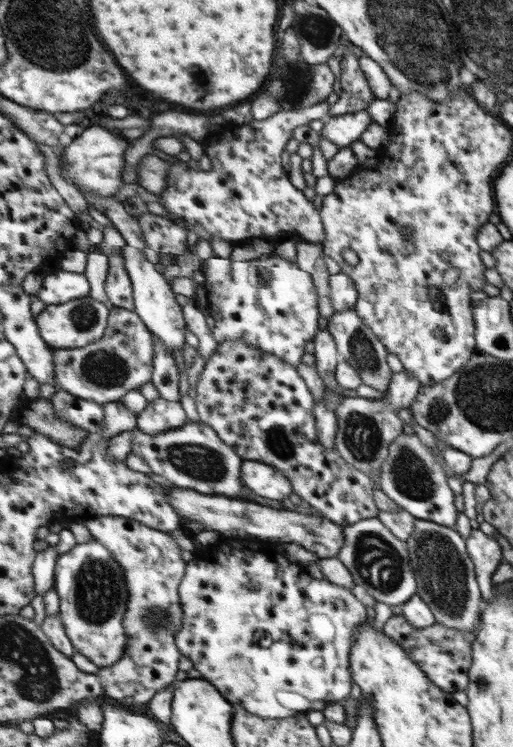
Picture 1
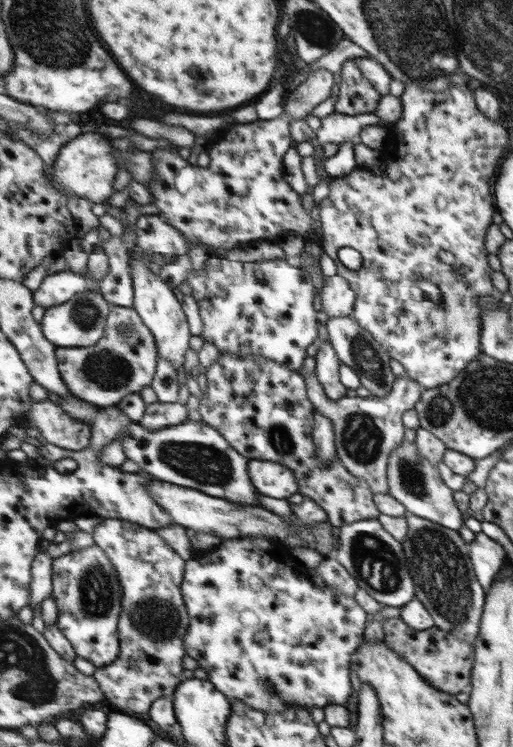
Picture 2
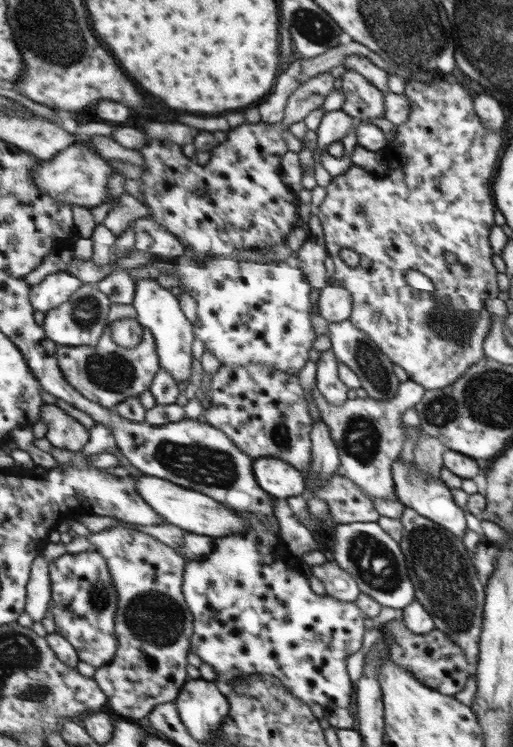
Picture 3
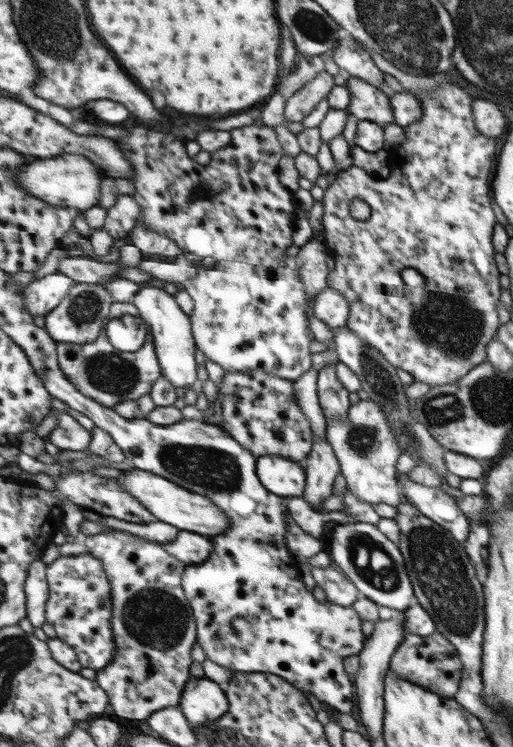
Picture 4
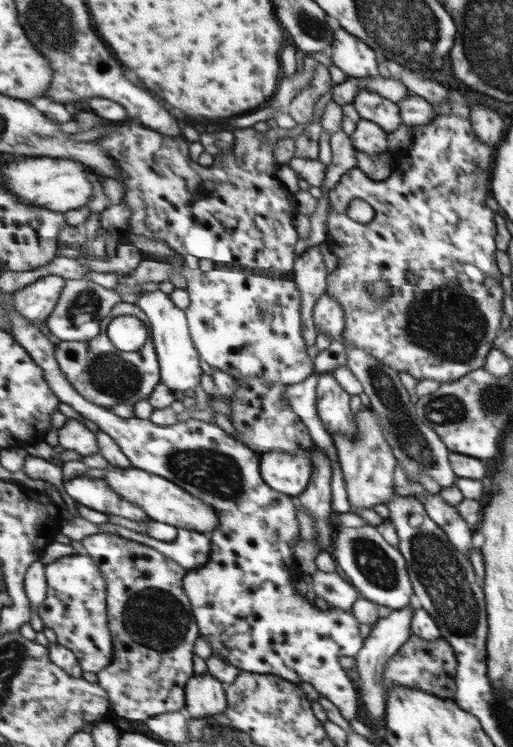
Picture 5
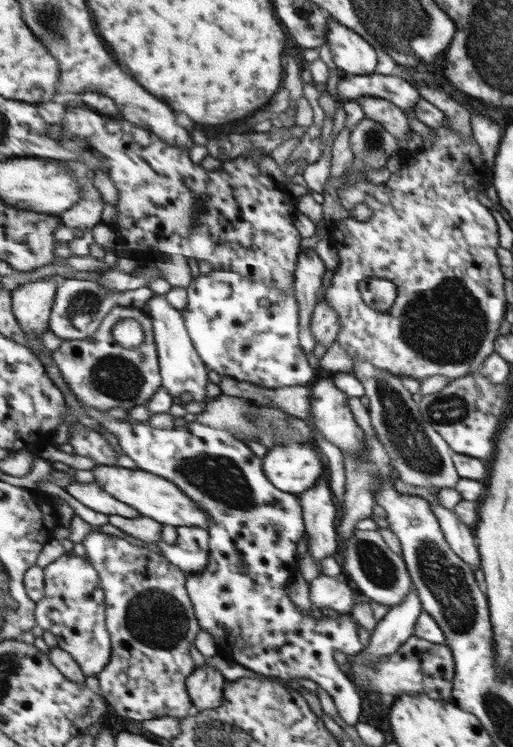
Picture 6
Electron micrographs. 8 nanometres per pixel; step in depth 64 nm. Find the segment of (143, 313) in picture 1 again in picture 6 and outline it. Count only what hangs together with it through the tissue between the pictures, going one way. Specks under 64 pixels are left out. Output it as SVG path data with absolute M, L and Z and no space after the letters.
M156 293L151 300L146 302L143 308L151 313L151 318L154 318L155 340L158 346L162 386L175 398L180 398L184 401L205 401L210 382L209 372L207 372L206 362L203 362L190 337L182 311L171 306L164 294Z

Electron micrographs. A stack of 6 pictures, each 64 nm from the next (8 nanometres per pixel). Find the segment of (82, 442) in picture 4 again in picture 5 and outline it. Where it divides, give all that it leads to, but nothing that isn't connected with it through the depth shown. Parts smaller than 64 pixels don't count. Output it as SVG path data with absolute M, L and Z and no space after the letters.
M67 419L67 423L59 430L59 444L65 449L74 450L81 456L100 454L98 434L91 432L79 420Z

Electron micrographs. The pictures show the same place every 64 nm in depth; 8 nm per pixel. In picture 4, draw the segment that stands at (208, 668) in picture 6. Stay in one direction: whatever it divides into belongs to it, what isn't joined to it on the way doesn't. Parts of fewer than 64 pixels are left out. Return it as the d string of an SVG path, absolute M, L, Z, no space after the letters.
M202 676L187 683L180 708L195 730L221 720L229 712L230 702L224 685Z

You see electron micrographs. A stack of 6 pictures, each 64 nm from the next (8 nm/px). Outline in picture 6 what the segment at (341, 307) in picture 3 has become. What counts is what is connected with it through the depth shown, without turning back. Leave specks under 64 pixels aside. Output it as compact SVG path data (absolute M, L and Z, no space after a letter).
M327 301L317 302L309 319L309 332L313 340L327 349L337 339L338 326L337 314Z

